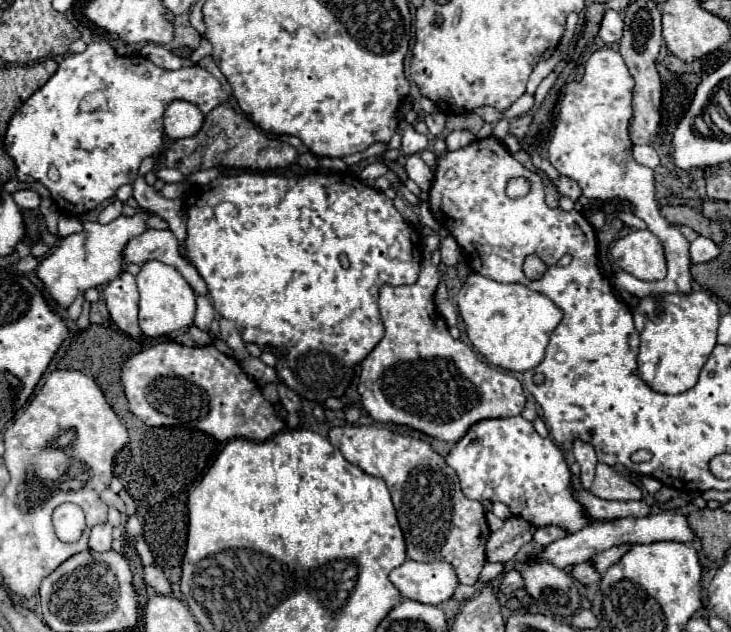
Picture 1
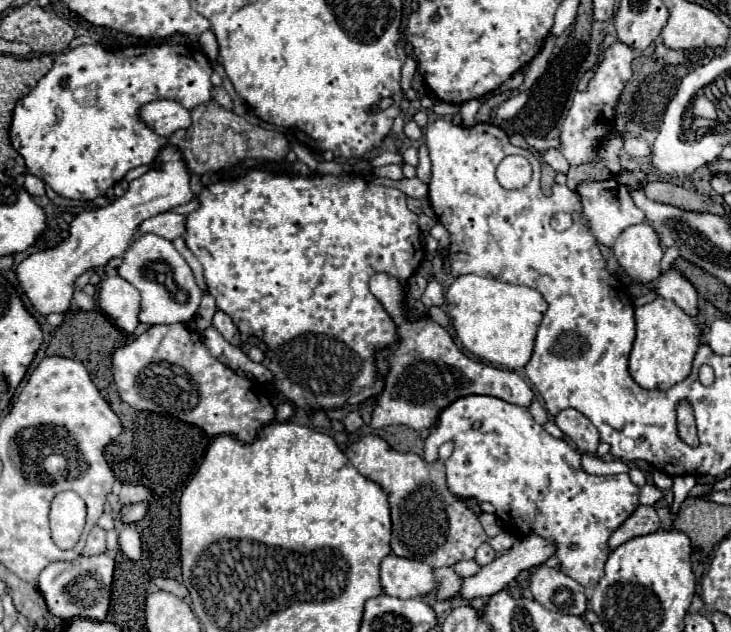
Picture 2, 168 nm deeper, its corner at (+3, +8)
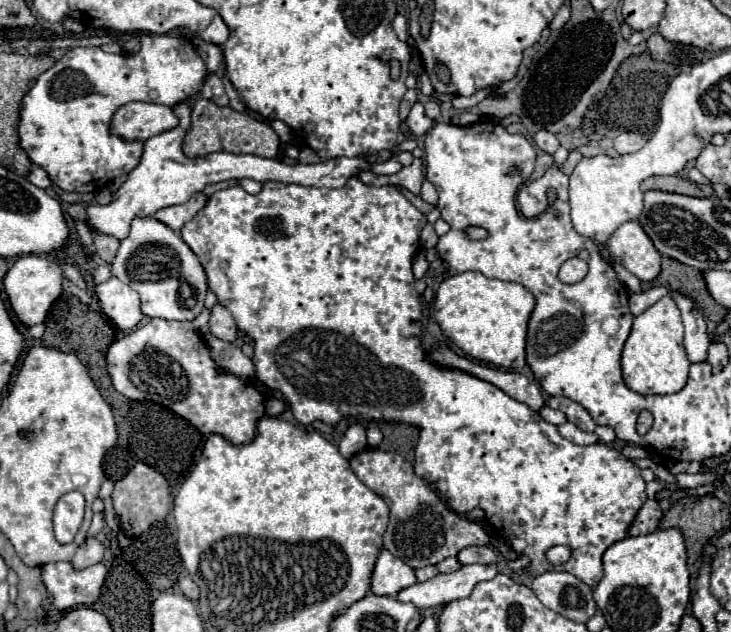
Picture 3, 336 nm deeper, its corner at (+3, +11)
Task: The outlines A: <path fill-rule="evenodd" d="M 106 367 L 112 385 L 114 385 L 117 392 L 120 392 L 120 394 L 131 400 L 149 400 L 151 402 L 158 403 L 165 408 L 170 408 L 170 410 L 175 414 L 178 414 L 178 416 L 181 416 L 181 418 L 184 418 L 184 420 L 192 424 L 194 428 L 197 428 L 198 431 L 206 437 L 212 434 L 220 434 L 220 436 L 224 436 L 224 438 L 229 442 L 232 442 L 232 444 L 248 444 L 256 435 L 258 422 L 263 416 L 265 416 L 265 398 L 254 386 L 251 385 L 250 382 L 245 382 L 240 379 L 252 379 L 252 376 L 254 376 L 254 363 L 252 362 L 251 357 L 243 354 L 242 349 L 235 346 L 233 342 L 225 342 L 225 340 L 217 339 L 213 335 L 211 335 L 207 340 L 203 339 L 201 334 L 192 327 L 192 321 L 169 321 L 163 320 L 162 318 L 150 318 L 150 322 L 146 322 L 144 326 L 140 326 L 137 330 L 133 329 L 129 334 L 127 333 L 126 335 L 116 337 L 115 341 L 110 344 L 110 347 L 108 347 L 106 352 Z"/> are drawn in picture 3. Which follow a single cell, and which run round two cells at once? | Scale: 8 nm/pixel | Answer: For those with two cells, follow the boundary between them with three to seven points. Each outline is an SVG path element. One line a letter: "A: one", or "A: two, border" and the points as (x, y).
A: two, border (206, 340), (204, 342), (206, 347), (215, 362), (224, 370), (233, 373), (239, 378)

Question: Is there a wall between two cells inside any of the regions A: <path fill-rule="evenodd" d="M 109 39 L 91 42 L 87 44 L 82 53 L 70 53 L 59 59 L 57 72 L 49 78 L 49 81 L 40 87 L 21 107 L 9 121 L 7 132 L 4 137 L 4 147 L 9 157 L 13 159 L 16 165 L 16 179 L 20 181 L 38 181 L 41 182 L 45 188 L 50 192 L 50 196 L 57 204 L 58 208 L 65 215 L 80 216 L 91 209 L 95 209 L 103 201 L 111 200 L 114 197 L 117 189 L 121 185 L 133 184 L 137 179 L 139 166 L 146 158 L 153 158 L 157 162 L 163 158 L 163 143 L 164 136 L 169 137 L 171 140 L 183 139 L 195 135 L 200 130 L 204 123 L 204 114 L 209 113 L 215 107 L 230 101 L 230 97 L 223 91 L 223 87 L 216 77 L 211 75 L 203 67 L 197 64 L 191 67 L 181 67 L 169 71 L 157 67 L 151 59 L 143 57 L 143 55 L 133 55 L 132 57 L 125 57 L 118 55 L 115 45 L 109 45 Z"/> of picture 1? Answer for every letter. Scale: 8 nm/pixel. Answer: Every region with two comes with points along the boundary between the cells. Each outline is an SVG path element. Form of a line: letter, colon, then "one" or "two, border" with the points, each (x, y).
A: two, border (204, 113), (188, 100), (173, 100), (164, 109), (162, 115), (162, 127), (165, 135)

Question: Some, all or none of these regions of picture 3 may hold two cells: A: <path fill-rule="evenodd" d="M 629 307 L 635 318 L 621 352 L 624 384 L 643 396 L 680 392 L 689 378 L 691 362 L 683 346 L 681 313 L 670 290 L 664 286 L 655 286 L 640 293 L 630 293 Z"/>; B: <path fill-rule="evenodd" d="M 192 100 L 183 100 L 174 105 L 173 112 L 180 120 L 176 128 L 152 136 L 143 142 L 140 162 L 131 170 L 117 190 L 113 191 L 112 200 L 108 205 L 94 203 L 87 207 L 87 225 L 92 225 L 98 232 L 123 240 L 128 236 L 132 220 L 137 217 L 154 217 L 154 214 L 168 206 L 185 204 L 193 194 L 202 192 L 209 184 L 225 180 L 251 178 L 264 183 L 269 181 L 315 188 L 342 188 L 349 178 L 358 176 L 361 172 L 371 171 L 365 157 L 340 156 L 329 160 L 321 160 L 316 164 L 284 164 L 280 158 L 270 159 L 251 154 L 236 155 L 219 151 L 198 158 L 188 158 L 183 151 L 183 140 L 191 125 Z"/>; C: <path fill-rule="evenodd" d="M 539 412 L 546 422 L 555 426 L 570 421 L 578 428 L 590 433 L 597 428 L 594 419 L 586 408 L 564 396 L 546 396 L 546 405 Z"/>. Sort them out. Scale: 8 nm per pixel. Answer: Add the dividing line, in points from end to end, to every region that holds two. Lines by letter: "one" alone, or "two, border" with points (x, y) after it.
A: two, border (669, 294), (660, 297), (635, 316)
B: one
C: two, border (546, 403), (549, 407), (559, 409), (567, 420)

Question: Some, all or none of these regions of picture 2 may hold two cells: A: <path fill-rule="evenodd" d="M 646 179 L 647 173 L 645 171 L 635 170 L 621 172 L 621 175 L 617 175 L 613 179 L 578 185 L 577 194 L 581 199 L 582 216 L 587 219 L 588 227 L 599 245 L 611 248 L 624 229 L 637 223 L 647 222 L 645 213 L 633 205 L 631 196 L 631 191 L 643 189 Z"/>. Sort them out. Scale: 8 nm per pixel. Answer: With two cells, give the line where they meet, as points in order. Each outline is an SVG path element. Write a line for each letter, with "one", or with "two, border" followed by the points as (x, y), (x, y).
A: one

